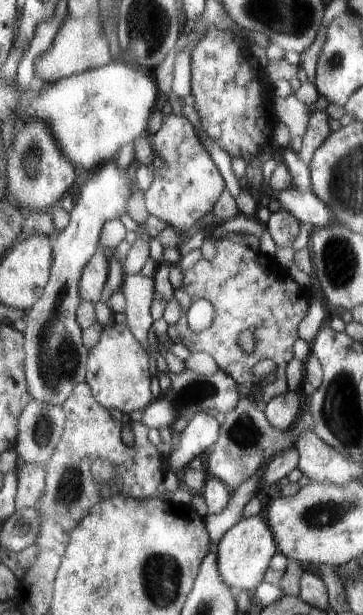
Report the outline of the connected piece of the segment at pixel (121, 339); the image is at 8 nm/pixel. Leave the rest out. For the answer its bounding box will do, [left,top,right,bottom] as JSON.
[88,324,155,414]

